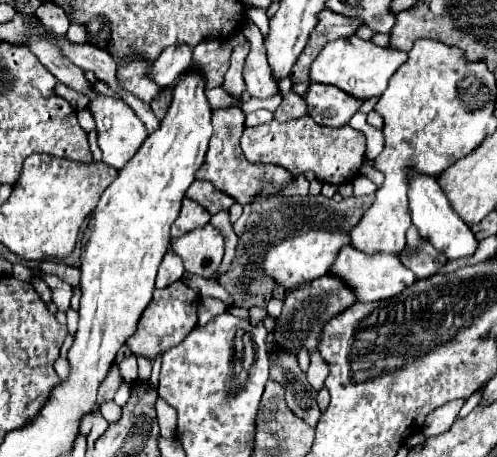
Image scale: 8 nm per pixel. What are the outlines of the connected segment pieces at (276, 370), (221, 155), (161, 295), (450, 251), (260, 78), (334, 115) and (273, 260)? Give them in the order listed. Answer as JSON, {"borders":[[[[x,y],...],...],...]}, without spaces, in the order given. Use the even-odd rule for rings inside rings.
{"borders":[[[[283,354],[279,364],[271,366],[271,380],[283,382],[287,390],[285,400],[293,414],[303,418],[309,426],[317,426],[321,418],[321,410],[317,406],[317,390],[309,386],[305,374],[299,370],[297,358],[287,358],[287,354]]],[[[241,108],[213,110],[213,136],[211,136],[211,142],[209,142],[207,158],[205,158],[203,166],[199,168],[199,174],[197,174],[197,180],[211,182],[217,190],[229,194],[241,206],[269,200],[269,196],[261,194],[265,182],[271,182],[275,190],[283,190],[283,188],[293,184],[293,176],[279,166],[247,162],[247,158],[243,156],[240,147],[240,139],[245,128],[245,117]]],[[[175,282],[167,288],[157,288],[153,294],[153,300],[149,302],[149,306],[143,310],[139,322],[137,322],[137,330],[131,338],[127,338],[127,346],[131,348],[133,354],[143,354],[147,358],[155,358],[159,352],[165,352],[173,346],[177,346],[187,332],[191,332],[197,324],[197,292],[193,292],[191,288],[187,288],[183,282]]],[[[415,174],[415,178],[411,178],[409,202],[411,202],[411,220],[413,220],[413,226],[417,226],[419,234],[427,242],[431,242],[441,254],[445,254],[449,260],[457,260],[457,258],[471,256],[477,250],[479,240],[467,228],[467,224],[455,212],[451,212],[449,200],[445,198],[443,190],[439,188],[437,178]]],[[[251,21],[245,23],[242,33],[251,42],[251,52],[249,52],[249,56],[245,60],[245,68],[243,68],[247,92],[255,98],[271,98],[279,92],[279,88],[273,82],[271,66],[267,64],[267,56],[265,56],[263,42],[261,42],[263,35]]],[[[315,82],[309,86],[305,100],[309,116],[321,126],[345,126],[363,104],[361,98],[345,94],[337,86],[323,86]]],[[[309,230],[301,236],[295,236],[291,240],[277,244],[275,248],[271,248],[265,254],[263,270],[275,282],[283,284],[287,290],[293,290],[305,282],[311,282],[315,278],[325,276],[331,270],[339,250],[343,246],[349,246],[349,244],[351,244],[351,234],[347,230],[345,232],[343,230]]]]}

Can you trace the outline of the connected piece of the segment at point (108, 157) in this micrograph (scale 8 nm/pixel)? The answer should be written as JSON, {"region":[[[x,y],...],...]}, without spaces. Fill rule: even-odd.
{"region":[[[99,96],[97,102],[91,102],[89,110],[93,112],[93,118],[97,122],[99,148],[103,150],[103,162],[121,170],[135,156],[139,146],[145,142],[147,138],[145,124],[137,118],[137,114],[123,100],[115,100],[109,96]]]}

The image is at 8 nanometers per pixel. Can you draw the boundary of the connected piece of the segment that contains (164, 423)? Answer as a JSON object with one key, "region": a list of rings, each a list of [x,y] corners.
{"region":[[[161,398],[157,402],[157,422],[161,426],[161,436],[163,438],[173,438],[175,436],[175,412],[165,402],[161,402]]]}

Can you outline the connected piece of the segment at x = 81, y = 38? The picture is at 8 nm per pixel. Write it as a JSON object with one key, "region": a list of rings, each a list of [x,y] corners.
{"region":[[[71,22],[67,34],[65,34],[71,42],[91,42],[93,38],[87,32],[87,24],[79,24],[79,22]]]}

